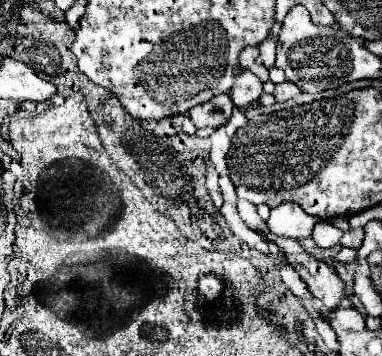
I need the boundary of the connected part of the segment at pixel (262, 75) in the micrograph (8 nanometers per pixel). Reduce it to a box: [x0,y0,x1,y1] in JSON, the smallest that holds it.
[239,45,269,83]

